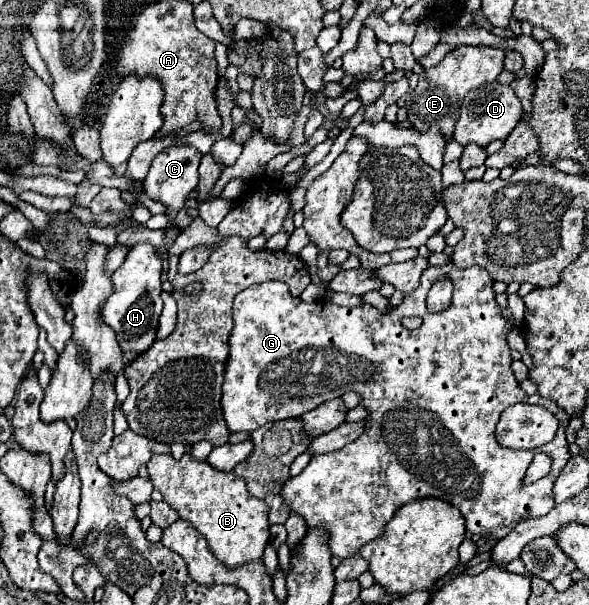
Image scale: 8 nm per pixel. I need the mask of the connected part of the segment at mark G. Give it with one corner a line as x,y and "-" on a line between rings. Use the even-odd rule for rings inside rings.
453,263
427,267
419,287
405,293
401,305
389,309
389,313
381,313
369,303
359,307
341,307
331,301
305,303
291,297
285,283
265,281
237,293
233,301
233,321
235,327
229,337
231,351
221,399
231,433
253,433
265,423
301,417
305,411
341,397
347,391
355,391
361,397
361,405
369,409
367,419
363,421
365,431
359,439
345,445
341,451
313,457
303,473
287,479
281,489
281,497
293,513
301,515
309,527
323,527
329,533
327,545
335,557
347,559
349,555
359,553
365,543
383,537
389,519
393,519
405,503
417,499
445,499
467,519
467,531
491,539
503,539
521,521
543,517
555,507
551,489
571,457
569,445
565,447
569,415
565,421
565,411
561,411
557,403
541,399
541,395
527,395
519,387
511,371
511,349
505,341
507,329
495,301
493,279
483,267
473,265
457,269
-
441,277
453,279
455,289
451,305
441,313
429,313
425,297
431,283
-
403,317
421,317
423,325
419,329
407,329
401,323
-
517,401
543,405
557,415
561,427
551,443
545,443
535,451
509,451
499,445
495,437
499,413
-
535,453
547,453
553,459
551,473
549,477
525,485
523,477

